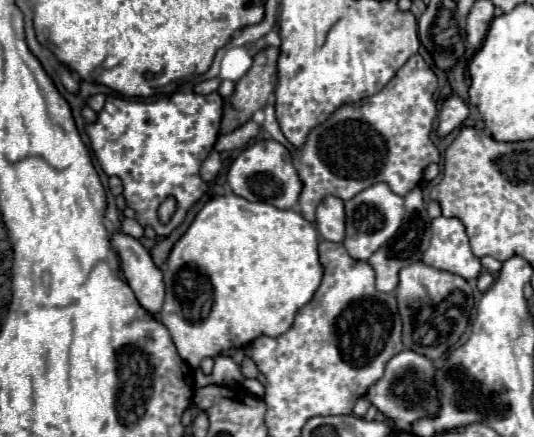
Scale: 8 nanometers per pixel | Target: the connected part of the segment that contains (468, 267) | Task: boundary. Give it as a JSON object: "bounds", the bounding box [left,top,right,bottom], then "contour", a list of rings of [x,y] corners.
{"bounds":[422,215,482,281],"contour":[[[440,215],[432,219],[432,239],[422,261],[430,267],[456,273],[468,281],[476,279],[482,271],[480,259],[470,249],[466,227],[456,217]]]}

